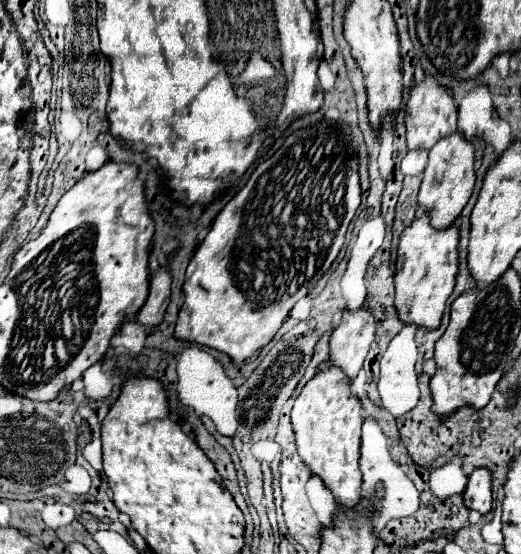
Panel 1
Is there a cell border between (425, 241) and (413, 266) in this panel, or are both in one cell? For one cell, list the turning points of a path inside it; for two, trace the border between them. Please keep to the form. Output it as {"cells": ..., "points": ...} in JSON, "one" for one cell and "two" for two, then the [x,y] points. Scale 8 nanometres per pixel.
{"cells":"one","points":[[422,262]]}

